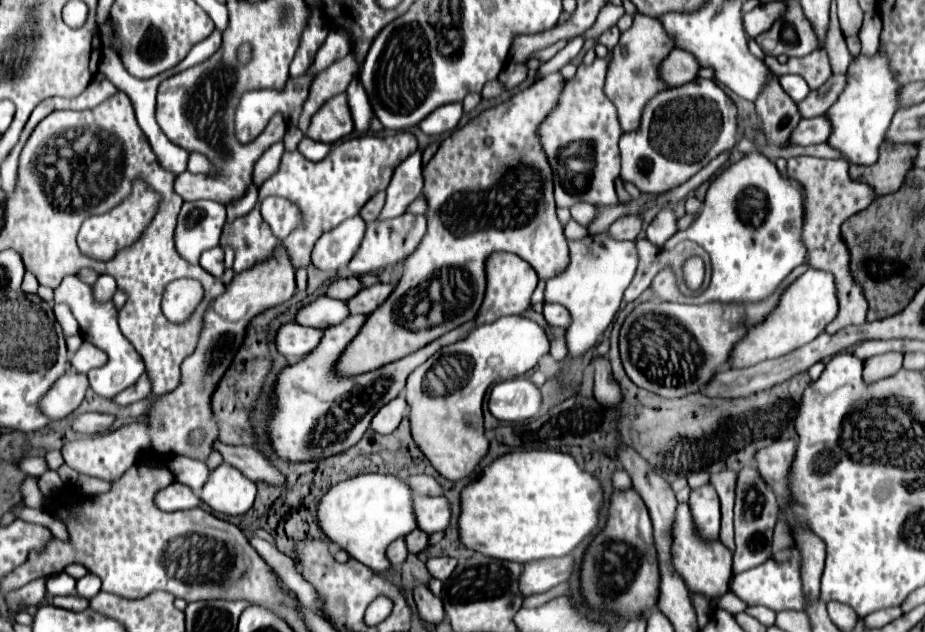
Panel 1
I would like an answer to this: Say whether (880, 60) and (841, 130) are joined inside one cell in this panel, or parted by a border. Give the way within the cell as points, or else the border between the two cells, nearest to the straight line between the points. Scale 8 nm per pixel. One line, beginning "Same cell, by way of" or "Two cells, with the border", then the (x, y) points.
Same cell, by way of (865, 95)

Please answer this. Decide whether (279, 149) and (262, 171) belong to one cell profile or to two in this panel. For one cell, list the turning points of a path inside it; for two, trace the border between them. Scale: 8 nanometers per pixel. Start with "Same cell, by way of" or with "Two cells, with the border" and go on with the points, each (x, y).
Same cell, by way of (268, 158)

